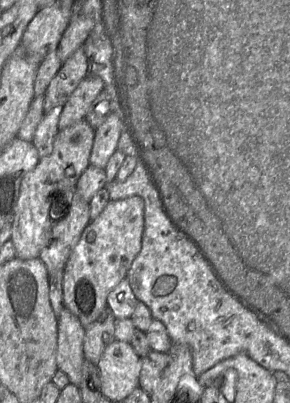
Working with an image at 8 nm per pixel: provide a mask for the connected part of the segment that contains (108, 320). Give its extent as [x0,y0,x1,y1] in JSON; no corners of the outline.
[84,306,115,365]

